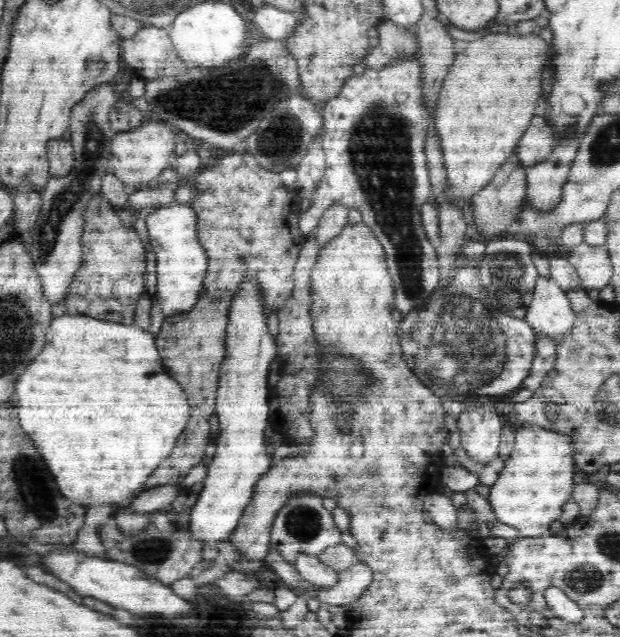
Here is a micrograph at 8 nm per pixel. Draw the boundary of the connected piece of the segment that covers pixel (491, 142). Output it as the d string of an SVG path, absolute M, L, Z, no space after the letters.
M509 29L507 32L497 32L489 33L478 40L461 45L456 55L454 64L450 67L444 82L442 83L441 92L439 93L439 99L436 102L436 110L434 110L434 124L433 128L438 128L434 130L438 132L438 136L442 138L442 150L444 150L444 167L446 167L446 179L448 179L448 188L446 188L446 197L450 201L456 202L468 202L473 194L476 194L479 190L482 190L484 186L490 184L492 177L498 169L510 158L510 156L515 154L516 148L518 146L518 140L520 136L524 134L526 128L530 126L532 118L540 112L542 106L540 106L541 98L540 92L542 92L542 77L545 76L544 68L546 68L546 62L552 56L551 46L540 37L540 35L534 35L530 33L529 35L518 35L513 29Z

